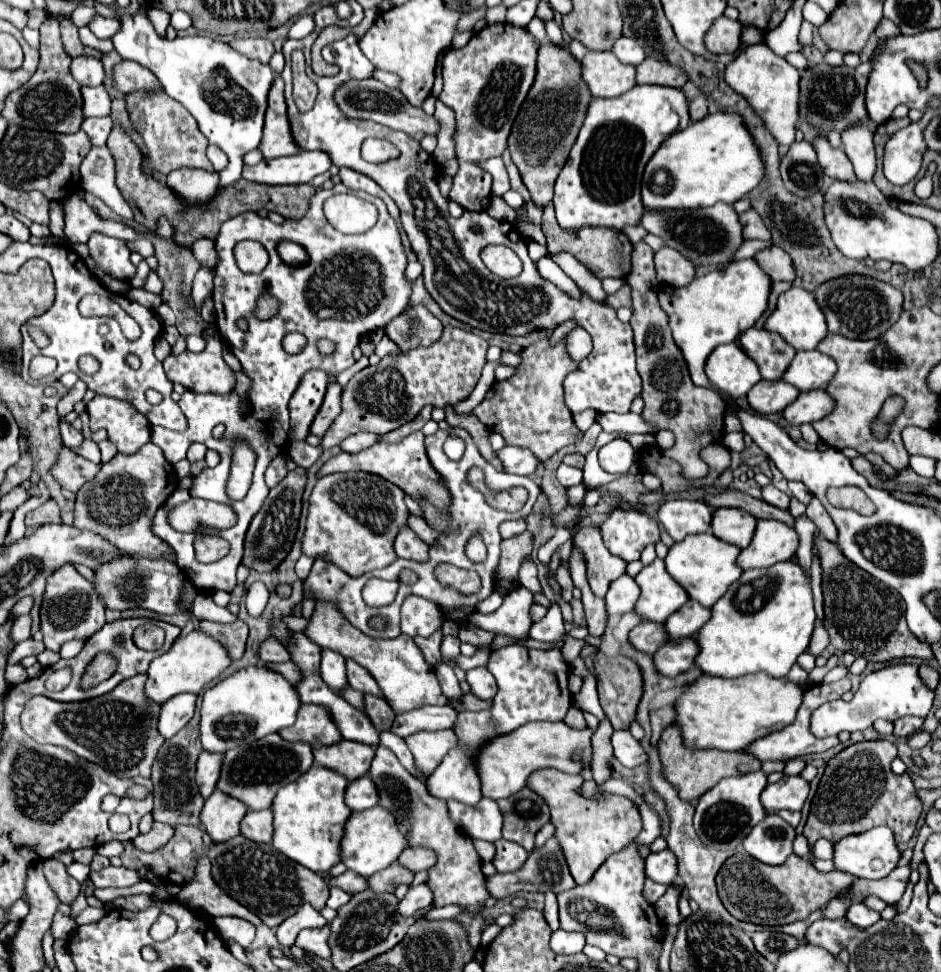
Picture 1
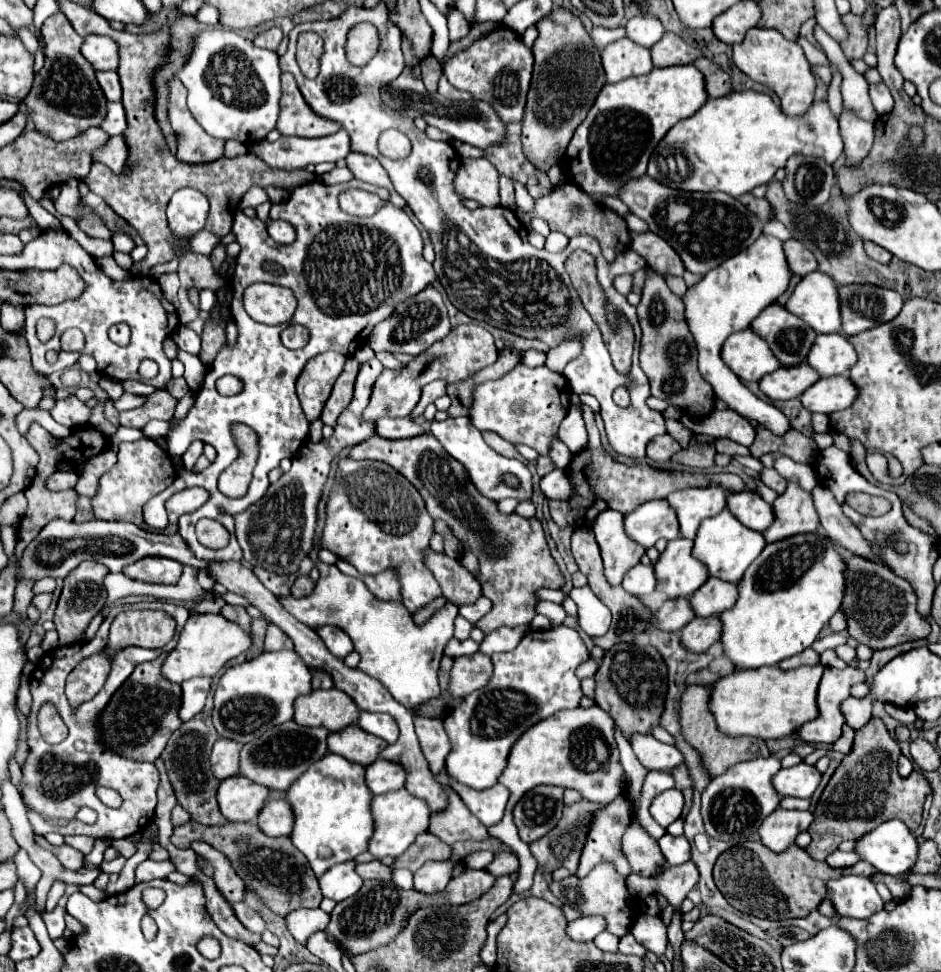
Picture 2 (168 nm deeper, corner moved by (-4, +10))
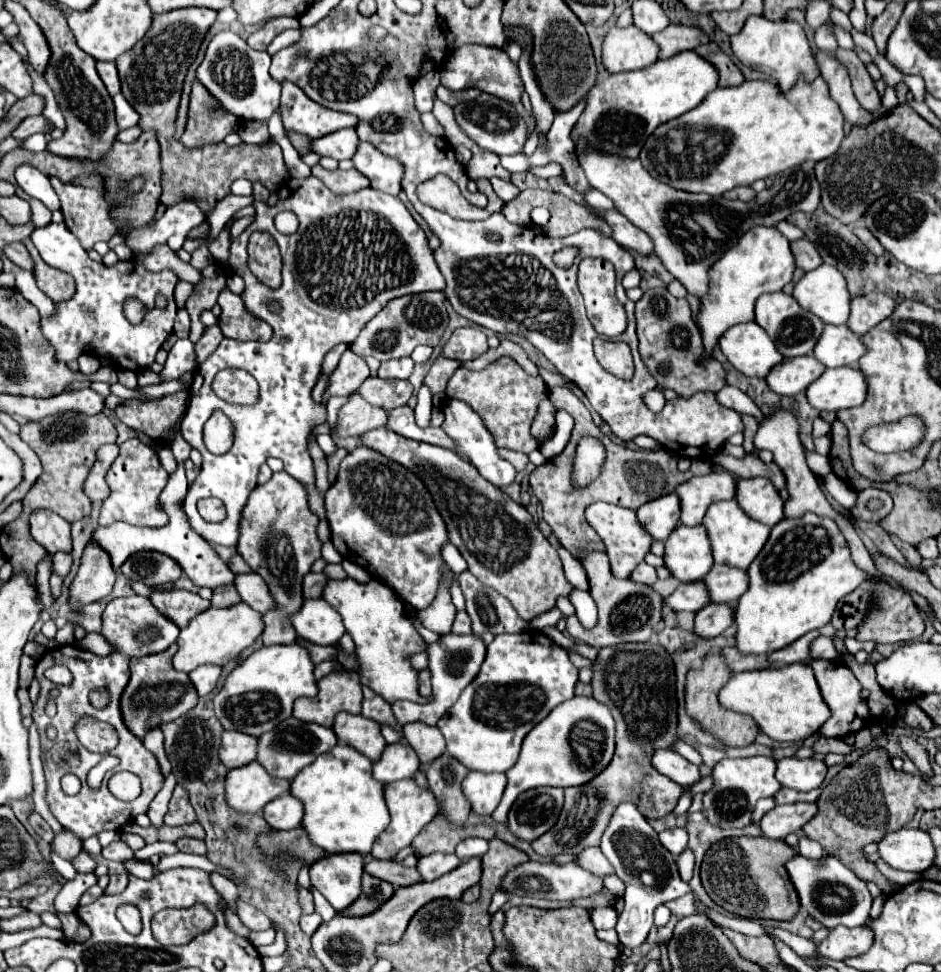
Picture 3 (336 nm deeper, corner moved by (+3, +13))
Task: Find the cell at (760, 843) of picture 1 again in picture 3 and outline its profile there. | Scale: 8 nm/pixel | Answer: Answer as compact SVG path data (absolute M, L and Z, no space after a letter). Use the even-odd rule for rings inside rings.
M791 803L777 805L761 819L763 835L769 839L785 839L789 833L797 833L817 813L815 803Z

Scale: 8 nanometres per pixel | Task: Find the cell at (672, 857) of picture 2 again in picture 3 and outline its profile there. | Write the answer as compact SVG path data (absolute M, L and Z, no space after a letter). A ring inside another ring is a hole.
M679 827L665 829L665 831L659 833L659 841L663 843L665 849L669 849L677 857L687 847L687 831L685 829L679 829Z

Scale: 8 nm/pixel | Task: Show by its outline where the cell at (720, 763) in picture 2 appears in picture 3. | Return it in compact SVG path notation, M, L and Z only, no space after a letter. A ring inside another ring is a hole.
M709 653L703 657L703 663L697 669L691 669L687 673L687 687L685 687L685 705L687 711L693 719L697 719L701 723L701 727L705 727L707 731L713 731L713 735L717 735L717 739L721 739L723 743L727 741L729 745L739 745L745 747L749 743L755 741L755 735L759 731L757 723L753 721L753 717L749 715L741 715L735 711L729 711L725 707L719 705L717 693L725 687L725 683L731 677L731 669L727 667L725 659L721 653Z

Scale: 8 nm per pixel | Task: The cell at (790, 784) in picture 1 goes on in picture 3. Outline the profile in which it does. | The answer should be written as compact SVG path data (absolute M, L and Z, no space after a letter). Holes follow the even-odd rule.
M783 757L777 761L777 781L783 787L791 787L797 791L817 789L827 775L827 765L819 759L799 759L799 757Z

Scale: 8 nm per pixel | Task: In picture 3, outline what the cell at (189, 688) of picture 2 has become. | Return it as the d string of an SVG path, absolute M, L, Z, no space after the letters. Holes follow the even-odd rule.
M207 663L207 665L201 665L197 667L195 671L189 673L193 685L197 687L199 695L205 697L207 693L211 693L219 681L219 675L221 675L221 667L219 665L213 665L213 663Z

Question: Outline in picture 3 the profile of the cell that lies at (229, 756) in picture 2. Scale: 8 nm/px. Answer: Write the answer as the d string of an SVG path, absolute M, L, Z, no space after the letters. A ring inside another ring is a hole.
M225 731L219 755L225 767L243 767L257 757L257 737L241 731Z

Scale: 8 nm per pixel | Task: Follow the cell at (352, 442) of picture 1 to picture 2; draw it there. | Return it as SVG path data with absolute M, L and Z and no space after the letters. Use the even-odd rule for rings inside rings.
M380 418L376 422L374 434L388 440L400 440L400 438L412 438L422 434L424 430L412 420L412 418Z

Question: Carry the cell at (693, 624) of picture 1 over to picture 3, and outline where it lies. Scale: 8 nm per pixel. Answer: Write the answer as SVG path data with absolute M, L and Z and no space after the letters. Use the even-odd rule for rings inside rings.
M715 565L703 581L709 589L711 601L725 601L725 603L735 603L749 587L747 571L729 565Z

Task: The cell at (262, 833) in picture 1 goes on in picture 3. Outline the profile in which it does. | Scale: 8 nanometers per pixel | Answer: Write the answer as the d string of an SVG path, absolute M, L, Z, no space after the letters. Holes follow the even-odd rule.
M287 793L287 795L267 803L263 809L263 815L265 815L265 821L273 829L289 831L289 829L301 825L305 811L303 811L303 805L299 803L299 799L293 799L293 795Z

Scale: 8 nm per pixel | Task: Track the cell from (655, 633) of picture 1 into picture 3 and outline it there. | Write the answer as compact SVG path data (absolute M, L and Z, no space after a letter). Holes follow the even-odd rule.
M703 581L693 583L681 583L673 595L667 597L667 605L673 611L699 611L701 607L709 605L711 597Z

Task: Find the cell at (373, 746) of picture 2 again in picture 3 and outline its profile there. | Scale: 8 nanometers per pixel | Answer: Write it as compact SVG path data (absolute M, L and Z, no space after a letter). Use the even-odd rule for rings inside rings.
M341 711L335 719L333 731L341 741L347 741L351 747L367 755L371 761L377 761L387 745L381 735L381 723L363 715L351 715Z

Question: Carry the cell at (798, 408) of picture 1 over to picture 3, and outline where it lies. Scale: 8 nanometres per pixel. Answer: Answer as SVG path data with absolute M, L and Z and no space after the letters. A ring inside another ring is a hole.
M835 367L807 387L809 403L819 411L859 407L867 397L867 381L857 367Z

